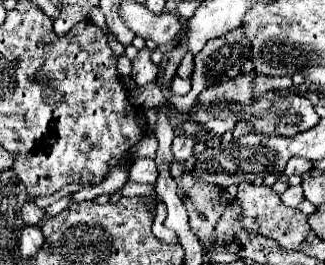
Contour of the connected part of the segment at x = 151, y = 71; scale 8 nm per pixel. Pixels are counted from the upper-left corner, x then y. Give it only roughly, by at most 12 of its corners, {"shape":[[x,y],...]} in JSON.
{"shape":[[142,49],[132,59],[132,81],[154,83],[158,67],[150,51]]}

